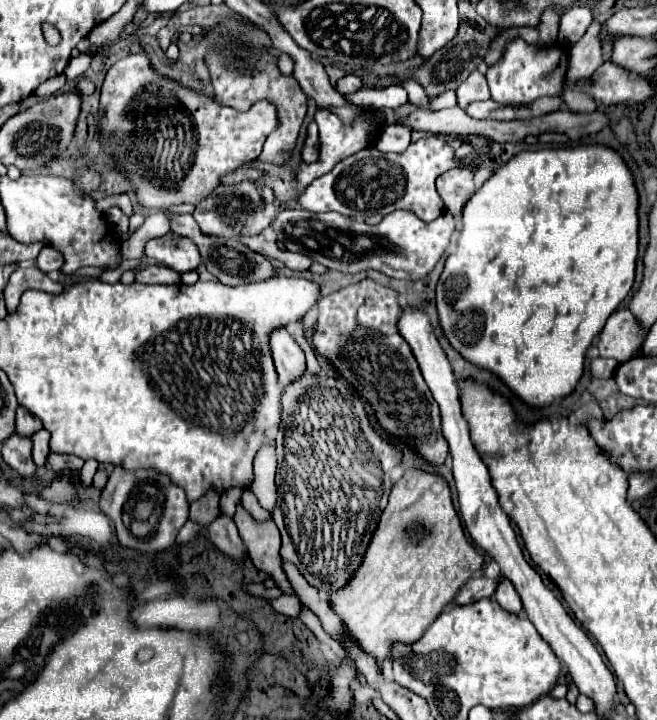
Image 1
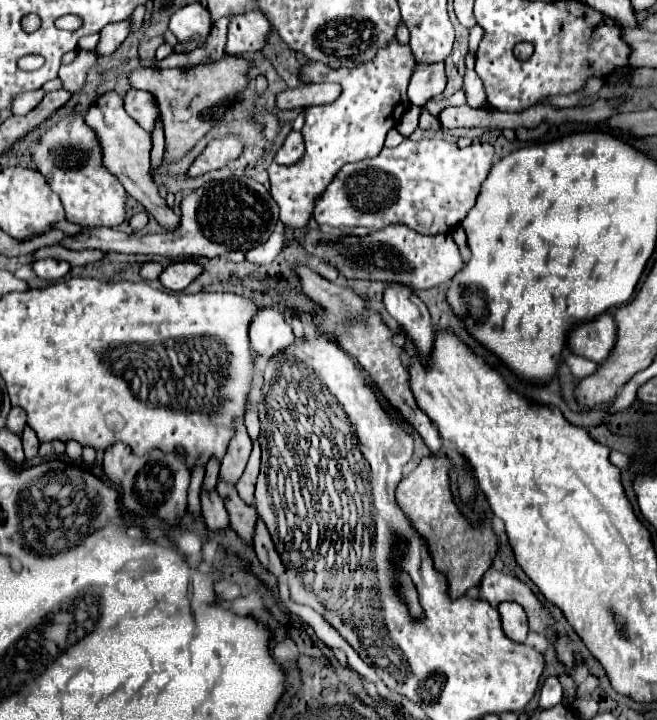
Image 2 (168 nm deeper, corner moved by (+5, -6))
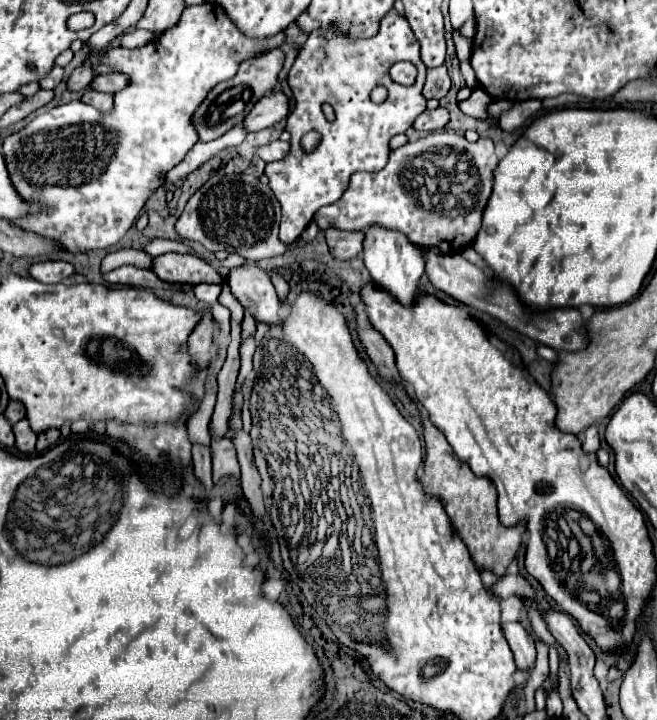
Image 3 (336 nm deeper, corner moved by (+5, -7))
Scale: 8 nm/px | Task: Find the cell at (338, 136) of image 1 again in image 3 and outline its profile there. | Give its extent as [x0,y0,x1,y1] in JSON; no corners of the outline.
[265,11,427,243]

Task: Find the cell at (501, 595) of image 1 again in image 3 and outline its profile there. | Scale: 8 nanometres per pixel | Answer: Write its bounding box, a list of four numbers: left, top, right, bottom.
[501,623,535,669]

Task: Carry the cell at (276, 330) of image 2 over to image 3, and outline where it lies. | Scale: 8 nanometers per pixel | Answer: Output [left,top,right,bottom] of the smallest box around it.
[229,265,283,327]

